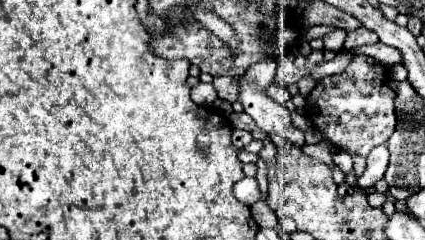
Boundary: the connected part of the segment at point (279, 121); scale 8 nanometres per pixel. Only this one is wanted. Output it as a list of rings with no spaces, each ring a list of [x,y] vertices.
[[[244,76],[238,78],[242,88],[240,88],[240,104],[244,106],[244,112],[254,118],[256,126],[264,130],[266,134],[282,134],[282,130],[292,124],[290,112],[286,106],[276,104],[264,94],[264,88],[258,84],[248,82]]]

